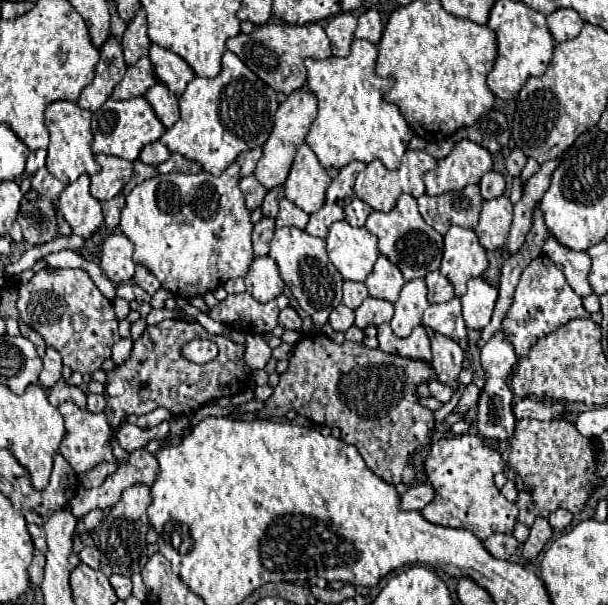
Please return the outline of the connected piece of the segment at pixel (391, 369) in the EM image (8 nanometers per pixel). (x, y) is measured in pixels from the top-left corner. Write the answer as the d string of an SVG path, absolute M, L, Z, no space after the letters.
M307 334L295 344L289 368L281 374L265 408L257 414L247 414L249 418L245 420L283 416L295 408L297 414L315 424L337 426L341 440L355 444L367 468L381 480L389 484L411 484L415 478L415 470L409 466L411 452L429 444L427 438L413 436L411 432L417 422L427 424L429 430L435 424L433 412L419 404L417 386L433 378L435 370L425 360L407 360L351 340L335 344L325 334Z

